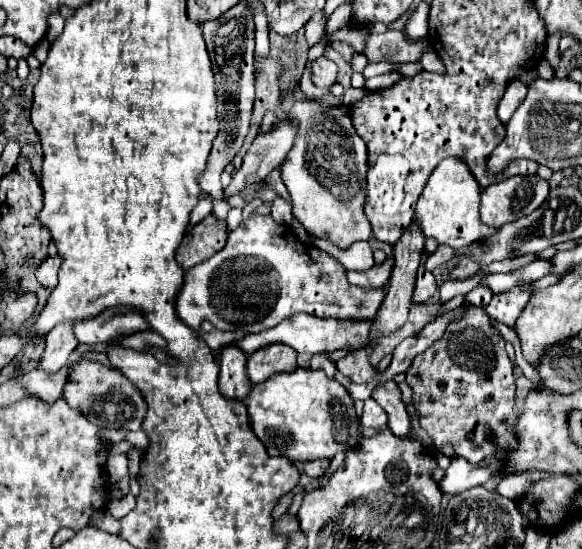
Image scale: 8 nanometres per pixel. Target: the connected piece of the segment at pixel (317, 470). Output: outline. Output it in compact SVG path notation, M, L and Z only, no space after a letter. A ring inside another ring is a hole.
M316 459L316 461L304 463L304 465L302 465L302 473L306 473L306 475L318 479L318 477L324 475L324 471L328 469L328 465L330 465L330 461L320 461L320 459Z

